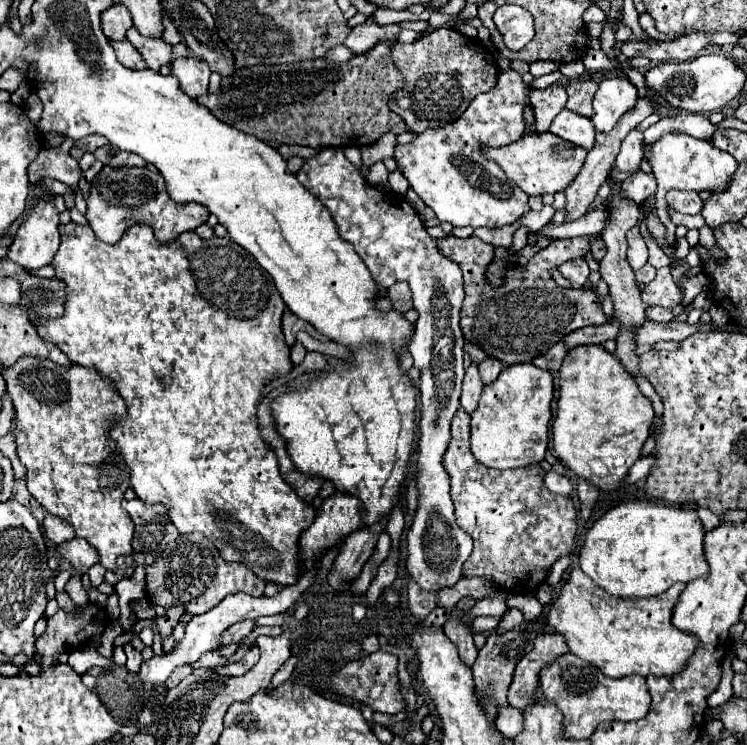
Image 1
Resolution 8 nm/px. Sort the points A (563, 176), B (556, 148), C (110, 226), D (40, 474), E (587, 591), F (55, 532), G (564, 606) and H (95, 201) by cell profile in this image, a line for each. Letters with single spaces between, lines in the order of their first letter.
A B
C H
D
E G
F

